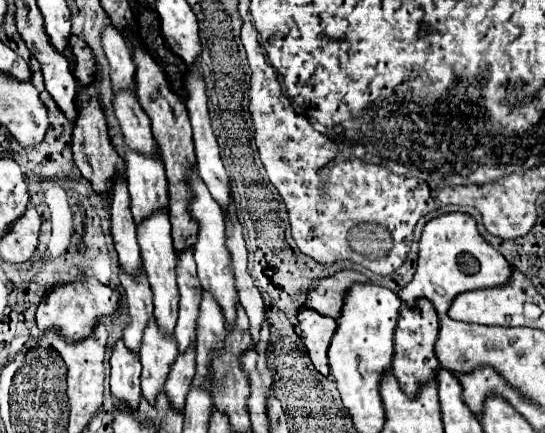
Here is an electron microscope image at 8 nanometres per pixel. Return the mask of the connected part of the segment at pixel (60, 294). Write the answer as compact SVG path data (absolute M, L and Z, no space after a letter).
M84 277L80 283L70 285L58 285L52 291L48 291L38 305L36 311L36 323L42 333L56 331L60 337L64 337L68 343L78 343L92 335L96 323L102 317L114 317L120 307L120 293L114 287L106 287L98 283L94 277Z

